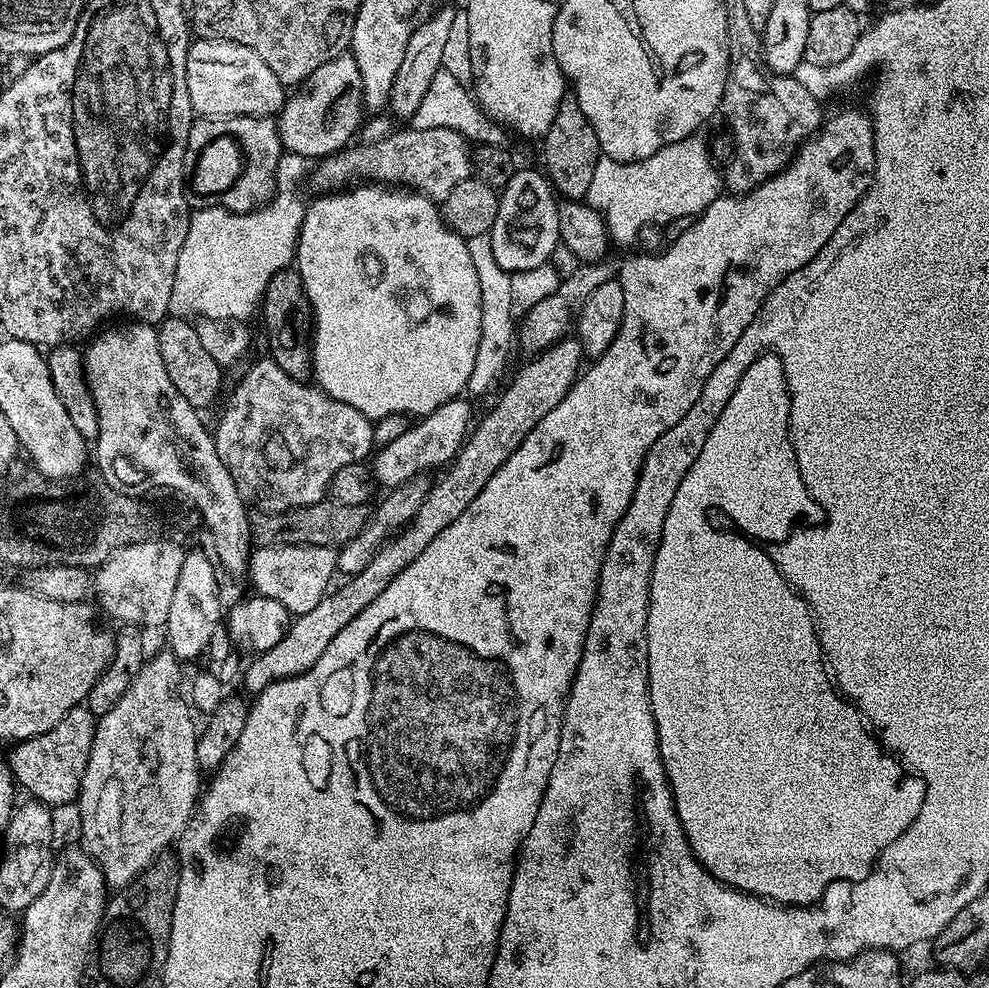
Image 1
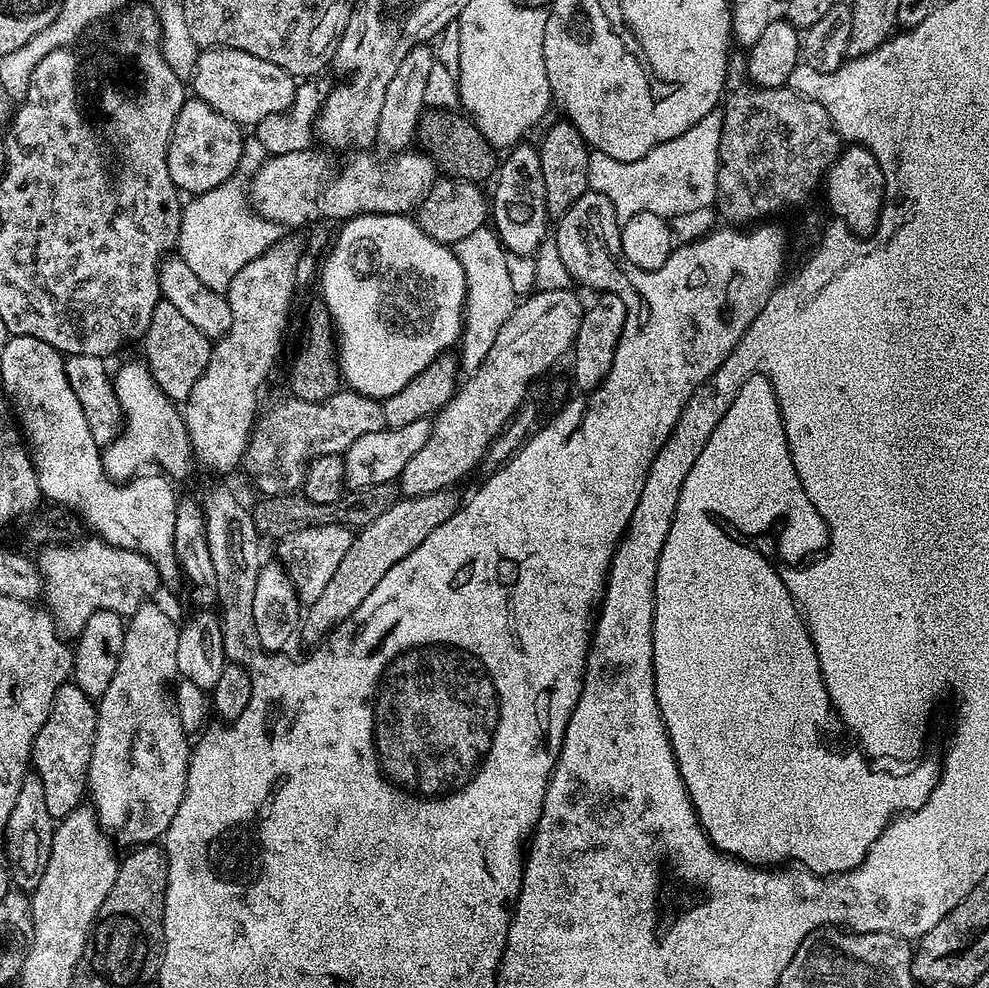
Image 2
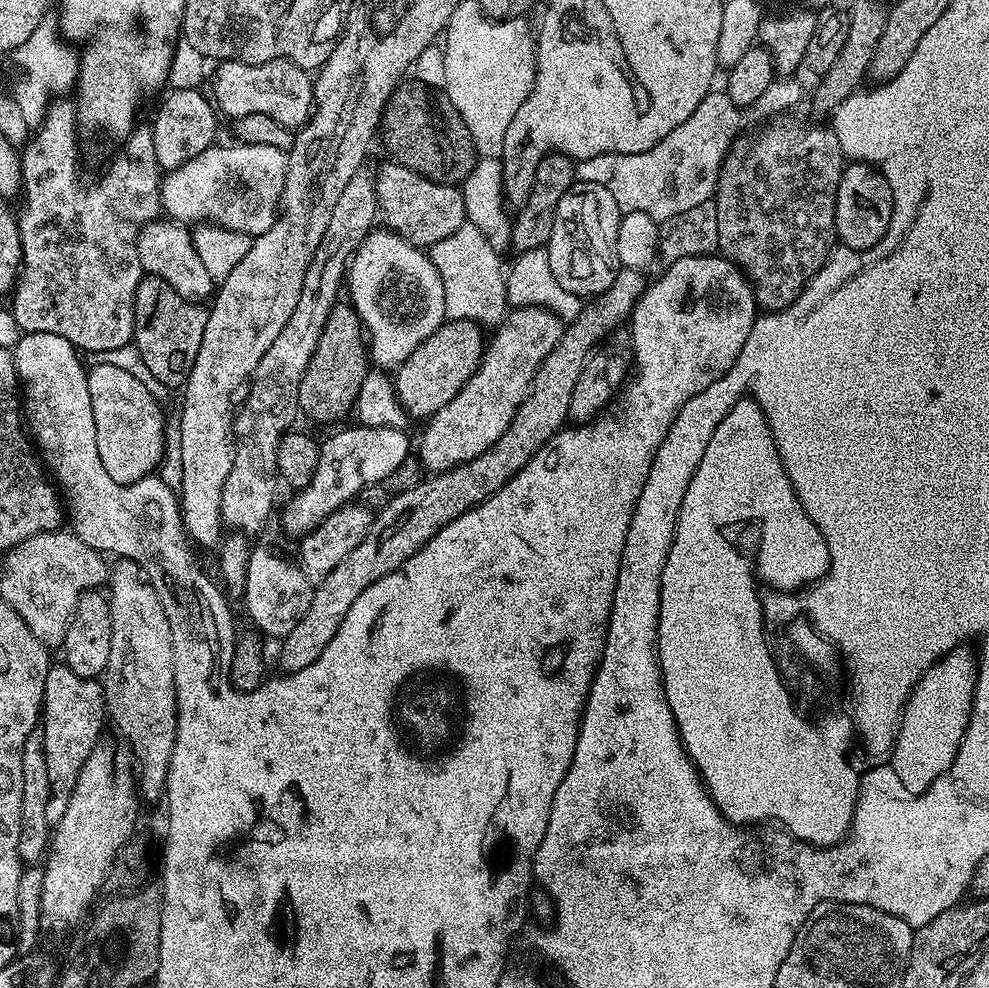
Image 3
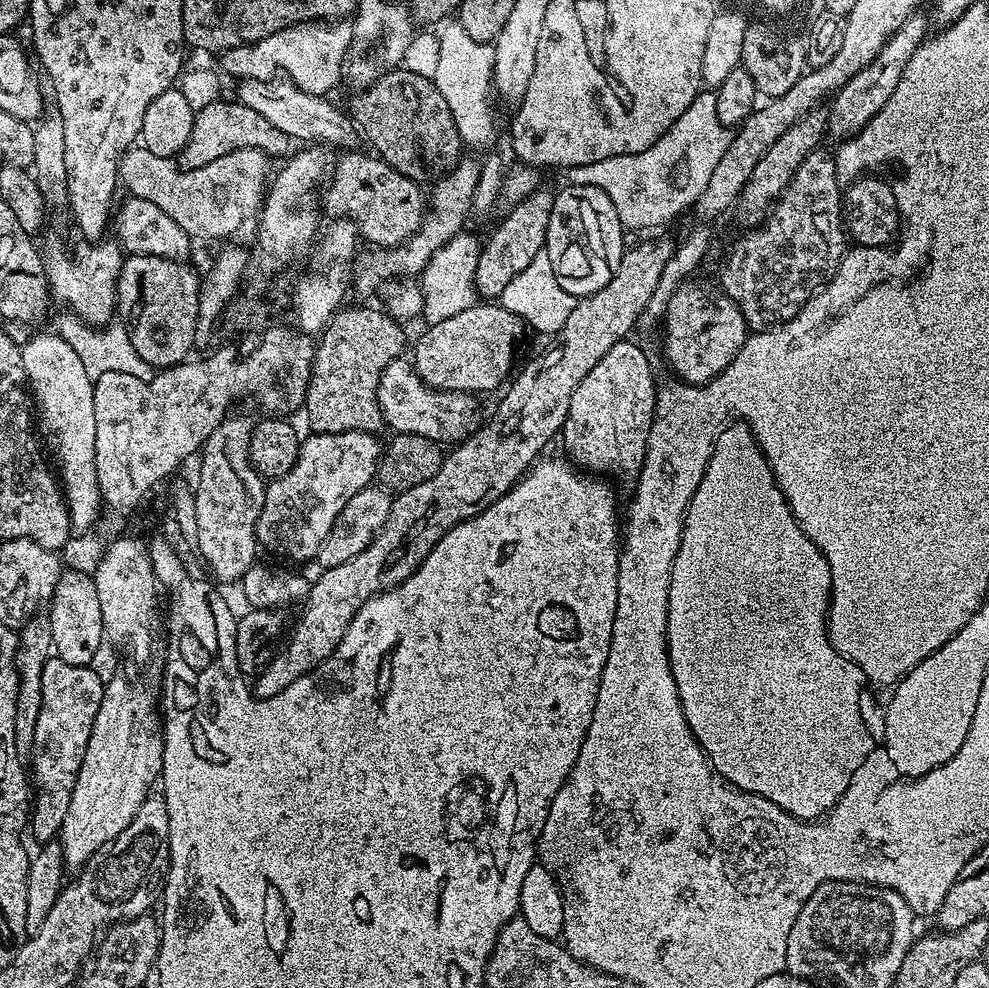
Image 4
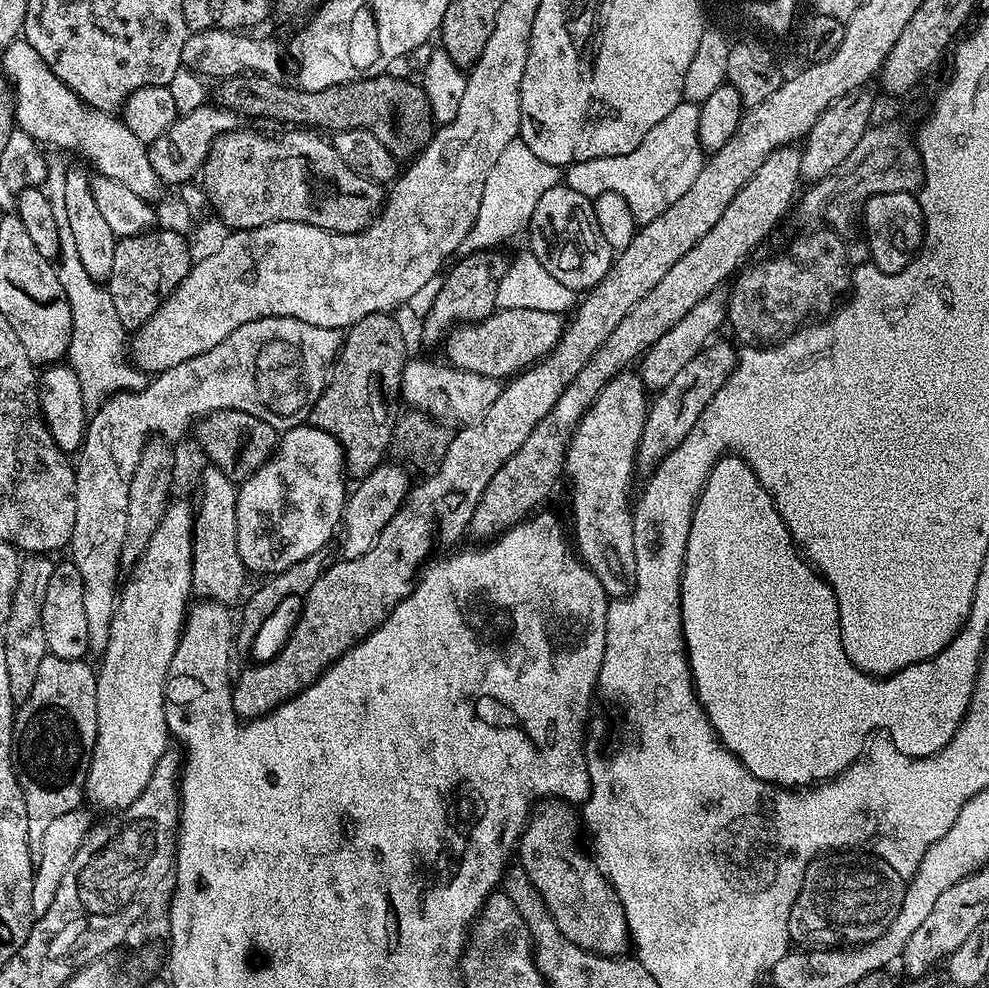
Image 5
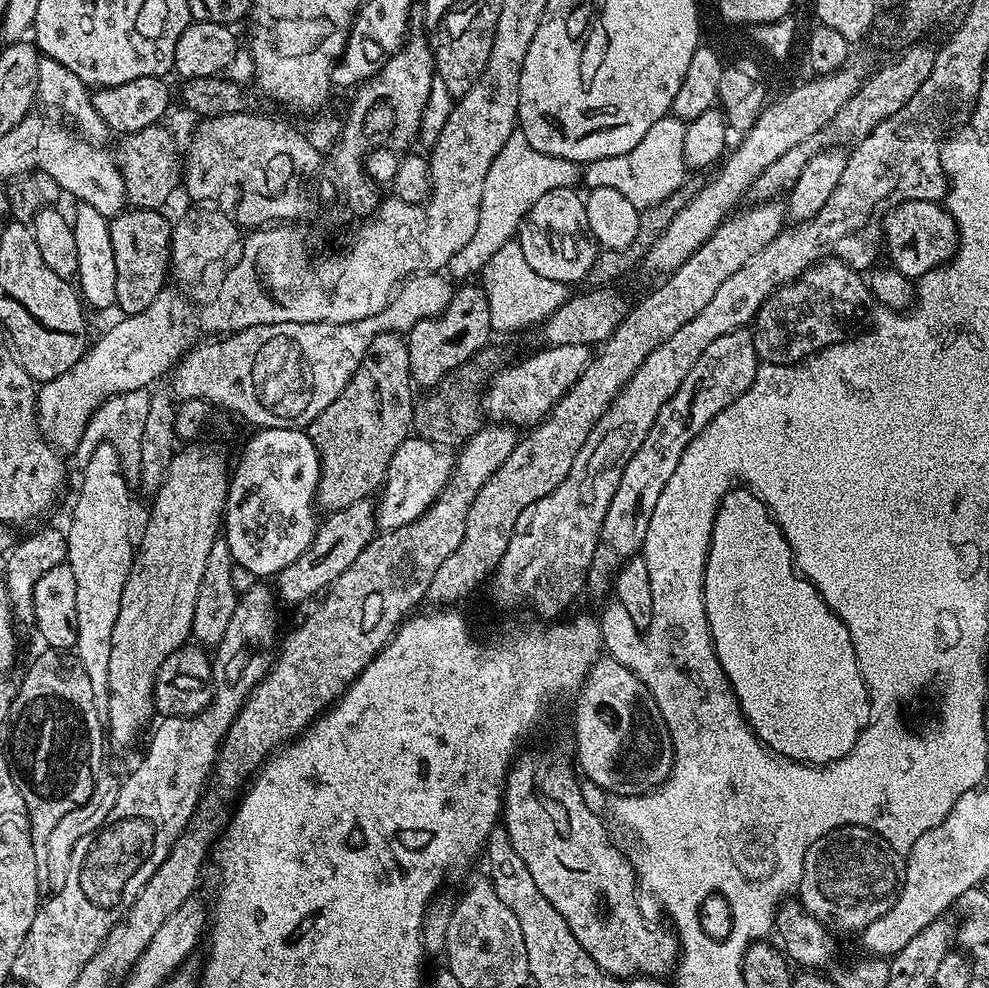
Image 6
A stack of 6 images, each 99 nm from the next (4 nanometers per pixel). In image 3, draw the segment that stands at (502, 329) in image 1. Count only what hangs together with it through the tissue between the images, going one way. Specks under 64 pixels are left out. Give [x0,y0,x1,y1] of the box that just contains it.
[428,223,508,326]

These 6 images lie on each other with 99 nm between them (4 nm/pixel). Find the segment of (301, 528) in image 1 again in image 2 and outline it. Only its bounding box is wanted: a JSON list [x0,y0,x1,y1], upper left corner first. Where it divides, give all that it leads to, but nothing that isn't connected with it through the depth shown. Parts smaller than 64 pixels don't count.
[251,483,398,538]

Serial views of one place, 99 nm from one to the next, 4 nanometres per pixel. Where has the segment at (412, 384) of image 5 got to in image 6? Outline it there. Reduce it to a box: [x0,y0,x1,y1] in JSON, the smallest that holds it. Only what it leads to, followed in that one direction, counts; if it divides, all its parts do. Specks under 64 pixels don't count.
[482,345,590,426]

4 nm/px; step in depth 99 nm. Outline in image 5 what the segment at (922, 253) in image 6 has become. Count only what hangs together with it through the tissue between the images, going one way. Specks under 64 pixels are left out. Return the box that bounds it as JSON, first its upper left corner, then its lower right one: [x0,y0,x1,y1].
[862,192,924,272]

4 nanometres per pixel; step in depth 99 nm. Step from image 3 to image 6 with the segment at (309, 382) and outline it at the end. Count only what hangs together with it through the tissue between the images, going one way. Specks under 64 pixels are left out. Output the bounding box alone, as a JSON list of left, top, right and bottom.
[306,332,414,510]

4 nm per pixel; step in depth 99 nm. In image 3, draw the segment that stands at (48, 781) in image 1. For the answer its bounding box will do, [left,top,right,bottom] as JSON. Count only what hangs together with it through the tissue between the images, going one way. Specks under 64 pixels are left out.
[42,666,106,825]

